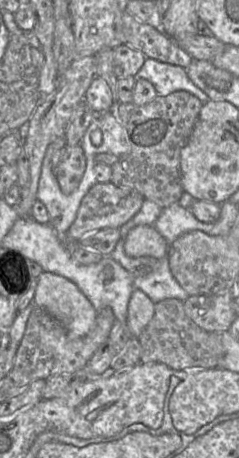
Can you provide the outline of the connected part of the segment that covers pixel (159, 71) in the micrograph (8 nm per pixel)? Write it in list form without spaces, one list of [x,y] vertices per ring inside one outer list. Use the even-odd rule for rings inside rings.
[[[147,58],[135,77],[151,82],[155,87],[157,96],[166,96],[176,91],[186,91],[196,96],[203,103],[211,101],[208,95],[190,80],[186,68],[178,65]]]

